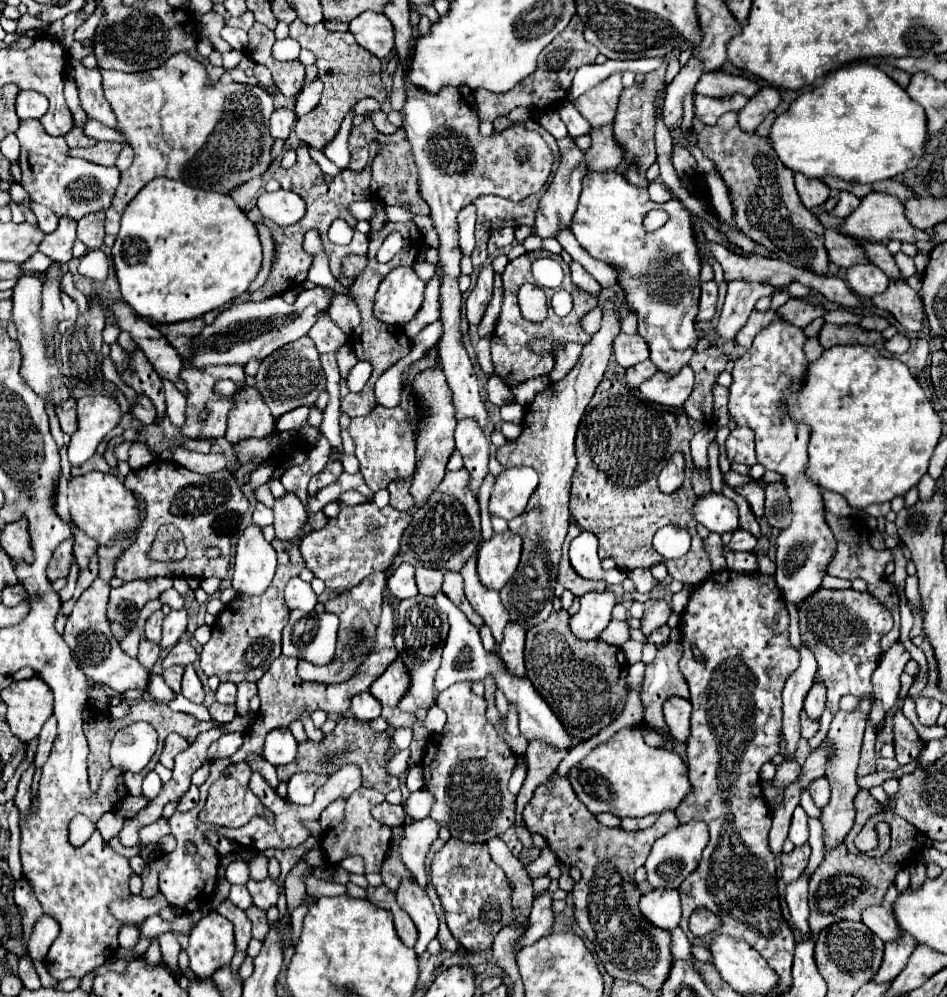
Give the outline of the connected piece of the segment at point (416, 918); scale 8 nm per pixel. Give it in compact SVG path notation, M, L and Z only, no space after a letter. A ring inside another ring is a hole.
M403 879L401 885L399 885L397 903L413 919L413 923L415 923L415 927L419 931L415 953L423 955L427 951L429 941L437 937L437 927L439 927L433 903L427 897L425 889L421 889L415 881L409 881L409 879Z

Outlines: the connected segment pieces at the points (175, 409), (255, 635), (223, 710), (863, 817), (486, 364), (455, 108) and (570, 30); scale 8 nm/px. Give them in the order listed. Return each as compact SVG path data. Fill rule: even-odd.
M161 379L163 391L165 391L165 401L167 401L167 415L173 421L175 427L181 427L185 421L183 411L185 411L185 395L175 387L175 383L169 383L167 379Z
M273 539L273 545L279 557L279 565L269 589L257 599L235 597L217 615L211 627L211 639L207 645L203 645L203 651L201 651L201 669L207 677L217 675L221 681L255 683L269 669L273 659L281 655L281 631L289 619L289 607L285 605L283 589L291 577L297 577L305 569L305 559L301 557L297 543L289 547L289 543L281 543Z
M213 703L209 707L209 713L211 713L211 719L217 721L217 723L229 723L235 719L235 705L223 705L223 703Z
M861 789L861 791L857 793L857 797L855 797L855 811L857 811L855 825L853 825L853 829L849 831L849 835L847 835L847 837L845 837L845 841L843 841L843 845L847 847L847 851L855 851L855 845L853 845L855 835L861 831L863 823L865 823L871 815L881 813L881 811L883 811L883 807L881 807L873 797L871 797L871 793L869 793L869 791Z
M491 335L481 337L477 343L477 361L479 361L481 369L485 371L485 375L489 375L493 371L493 363L491 363L491 355L489 355L489 343L491 343Z
M403 79L405 85L405 105L401 109L403 129L407 133L407 141L411 143L411 151L415 157L415 165L419 171L419 191L421 197L431 207L431 219L439 233L439 321L443 325L439 337L439 359L443 365L443 373L447 385L453 393L455 419L475 417L481 427L487 425L487 411L479 395L479 381L473 369L473 363L465 351L463 335L461 335L461 291L459 291L459 263L461 263L461 247L457 233L457 215L463 207L479 199L481 195L499 195L509 201L521 201L533 193L537 193L551 173L553 153L549 145L541 139L539 133L523 129L521 125L513 125L499 133L497 137L481 137L479 119L469 109L467 99L451 85L441 87L439 93L431 95L421 87L415 87L411 81ZM525 149L527 159L519 157L519 151Z
M575 15L571 19L569 27L561 35L557 35L539 53L539 57L537 57L537 69L531 75L527 75L519 85L515 85L511 91L507 91L507 93L491 93L487 89L475 89L473 91L475 103L479 107L479 119L481 121L495 121L497 117L505 117L515 107L527 107L527 109L537 111L537 113L545 113L545 111L551 111L551 109L553 111L561 109L563 103L565 103L565 97L569 93L569 87L571 87L575 71L581 65L593 63L597 55L599 55L597 47L593 47L591 43L585 41L585 37L583 37L583 23Z

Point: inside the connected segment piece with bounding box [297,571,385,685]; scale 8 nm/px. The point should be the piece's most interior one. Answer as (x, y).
(359, 610)

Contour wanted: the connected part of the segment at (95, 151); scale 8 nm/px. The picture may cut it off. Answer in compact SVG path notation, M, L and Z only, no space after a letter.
M99 141L97 145L93 147L75 147L69 151L71 157L81 157L81 159L87 159L91 163L97 163L97 165L115 165L115 159L119 155L119 151L123 149L121 143L109 143L109 141Z

